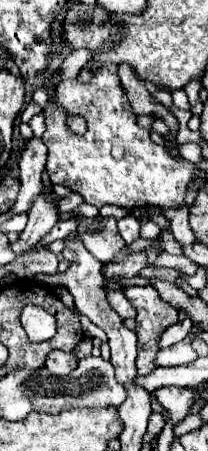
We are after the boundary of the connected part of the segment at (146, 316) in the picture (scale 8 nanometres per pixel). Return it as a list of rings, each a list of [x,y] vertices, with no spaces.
[[[132,285],[120,289],[126,299],[136,307],[136,335],[138,335],[138,359],[136,367],[140,375],[148,375],[154,371],[154,357],[158,351],[158,341],[164,329],[168,329],[172,323],[178,323],[178,311],[168,307],[152,291],[150,285]]]

